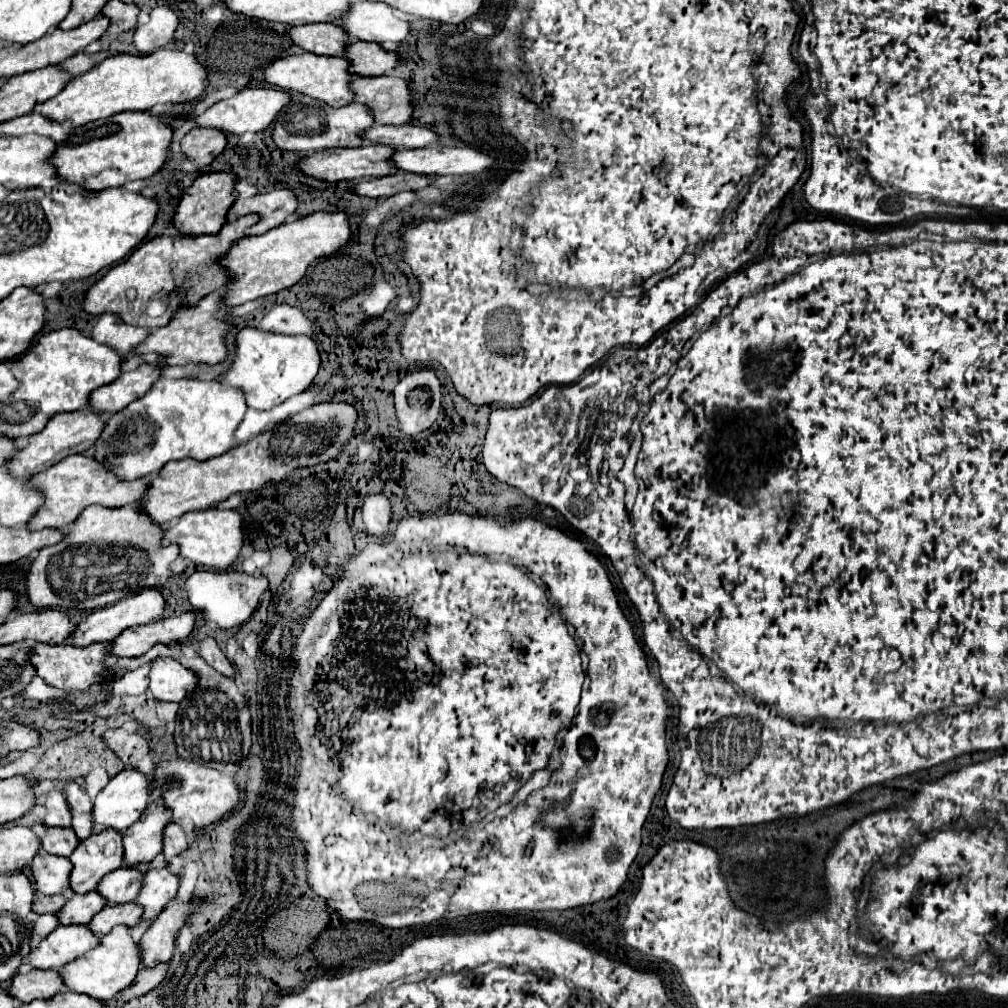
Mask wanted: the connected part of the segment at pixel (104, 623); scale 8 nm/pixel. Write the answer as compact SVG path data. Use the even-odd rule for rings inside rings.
M143 588L137 596L123 598L119 602L115 602L113 606L105 606L105 608L91 612L87 616L87 620L77 626L77 630L73 632L73 636L67 642L73 644L73 646L89 646L89 644L95 644L95 642L111 642L113 638L117 638L123 630L127 630L131 626L143 626L143 624L155 622L157 618L161 618L163 610L165 610L165 596L157 588L147 588L147 590Z

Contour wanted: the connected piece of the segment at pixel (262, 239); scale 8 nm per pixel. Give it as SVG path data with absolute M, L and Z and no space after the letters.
M313 212L293 222L281 224L267 234L261 236L245 236L229 254L221 260L221 264L231 272L233 280L225 292L225 306L239 306L247 300L255 300L257 296L269 296L279 290L295 286L307 272L309 264L335 254L345 248L353 240L351 216L349 212Z

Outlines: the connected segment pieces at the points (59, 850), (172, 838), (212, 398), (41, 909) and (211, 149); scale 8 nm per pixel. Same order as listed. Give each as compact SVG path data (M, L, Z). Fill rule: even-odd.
M51 828L49 834L41 840L43 850L57 856L69 856L77 848L77 834L71 828Z
M169 824L169 826L165 828L163 838L165 838L163 852L165 852L165 858L167 858L167 860L179 856L179 854L185 852L187 846L189 846L189 844L187 844L187 834L185 834L185 830L183 830L181 824Z
M163 378L143 398L107 420L91 454L119 478L135 480L161 470L171 460L207 460L225 454L233 448L235 430L243 422L245 412L245 390L223 386L219 380Z
M39 894L33 902L33 910L37 914L57 914L57 910L61 910L61 906L67 902L65 896L45 896Z
M193 128L181 140L181 150L185 156L201 170L211 164L217 154L227 146L227 136L213 128Z

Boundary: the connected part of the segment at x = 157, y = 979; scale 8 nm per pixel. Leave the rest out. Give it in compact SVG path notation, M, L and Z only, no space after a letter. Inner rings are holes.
M161 962L161 964L153 966L153 968L141 968L139 974L137 974L137 978L135 978L135 982L127 990L123 990L123 996L127 1000L131 1000L135 996L143 996L143 994L151 992L153 988L157 988L167 978L169 968L171 966L167 962Z

